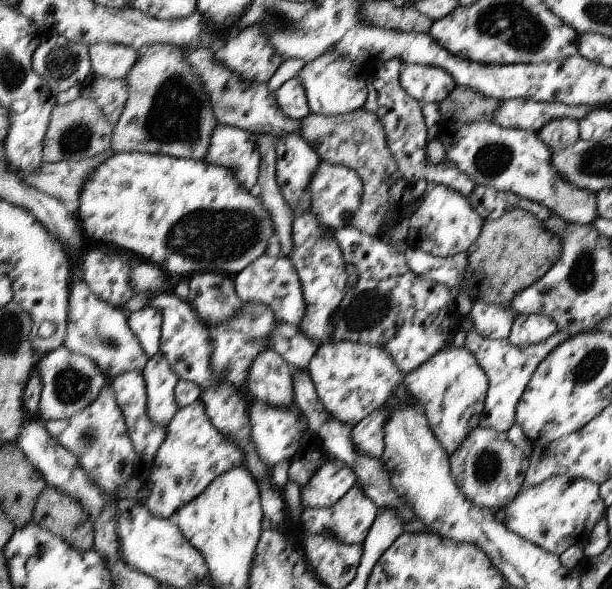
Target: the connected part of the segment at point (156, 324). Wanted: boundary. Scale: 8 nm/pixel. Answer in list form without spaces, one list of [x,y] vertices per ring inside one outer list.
[[[147,305],[131,313],[128,323],[148,357],[153,357],[159,351],[159,335],[163,335],[164,313],[160,308]]]

